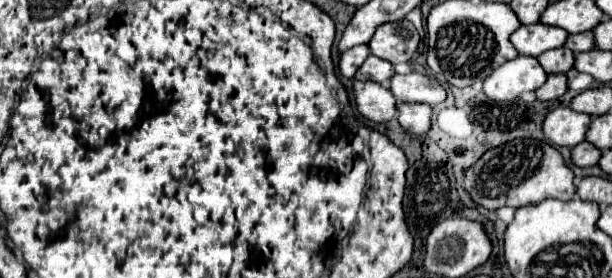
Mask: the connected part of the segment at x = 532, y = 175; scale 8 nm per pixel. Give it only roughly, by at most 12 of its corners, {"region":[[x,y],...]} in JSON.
{"region":[[512,140],[466,170],[488,210],[572,200],[574,172],[554,146]]}

